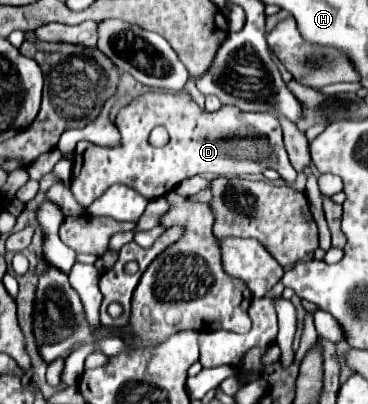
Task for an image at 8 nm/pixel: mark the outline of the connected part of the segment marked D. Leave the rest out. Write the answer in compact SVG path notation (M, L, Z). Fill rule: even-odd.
M147 93L137 99L133 99L129 105L125 105L117 119L115 125L121 133L121 145L113 149L105 149L93 143L77 143L75 155L73 155L73 175L71 175L71 189L73 195L81 201L81 205L89 207L105 189L113 183L127 183L133 185L139 193L145 193L145 197L161 197L173 191L183 179L201 175L201 173L211 173L211 175L247 175L247 173L263 173L263 169L275 169L281 179L287 181L287 185L295 183L295 169L289 163L283 137L281 137L281 125L277 119L269 117L267 113L241 113L239 109L233 107L221 107L215 113L201 111L191 99L185 97L185 93ZM163 125L169 131L169 143L165 147L153 147L149 145L149 133L153 127Z

